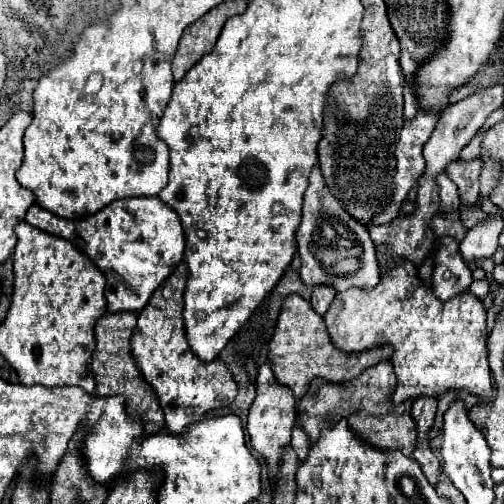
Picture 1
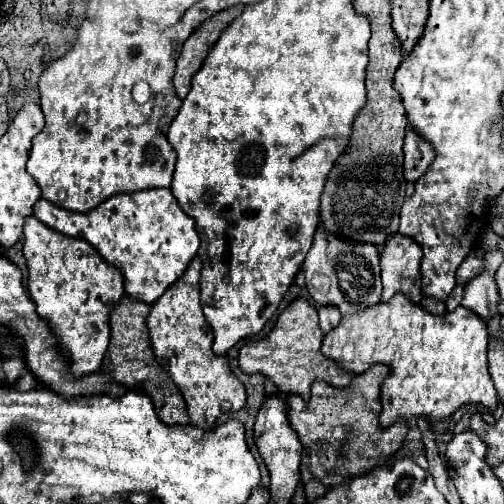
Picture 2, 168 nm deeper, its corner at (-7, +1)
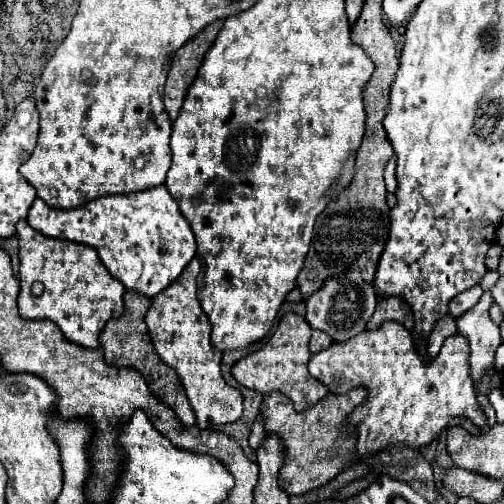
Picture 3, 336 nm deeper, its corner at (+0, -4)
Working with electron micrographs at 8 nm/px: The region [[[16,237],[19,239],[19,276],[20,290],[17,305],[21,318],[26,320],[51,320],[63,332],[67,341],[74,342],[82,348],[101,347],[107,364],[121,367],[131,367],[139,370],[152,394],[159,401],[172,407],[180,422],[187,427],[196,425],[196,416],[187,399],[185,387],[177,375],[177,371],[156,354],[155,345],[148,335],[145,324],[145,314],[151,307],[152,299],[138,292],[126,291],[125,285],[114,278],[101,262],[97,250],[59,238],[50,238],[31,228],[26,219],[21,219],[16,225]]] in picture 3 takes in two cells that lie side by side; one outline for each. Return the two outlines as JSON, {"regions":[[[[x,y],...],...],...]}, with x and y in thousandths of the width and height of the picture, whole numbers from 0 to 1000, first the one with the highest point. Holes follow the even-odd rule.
{"regions":[[[[52,435],[32,446],[32,470],[38,474],[38,548],[40,575],[34,605],[42,631],[52,635],[101,635],[125,659],[133,677],[147,679],[163,690],[198,688],[196,665],[212,637],[234,631],[246,617],[248,565],[226,552],[200,520],[192,496],[117,472],[99,472],[62,452]]],[[[250,577],[246,583],[246,617],[234,631],[212,637],[208,649],[196,665],[196,681],[206,700],[212,722],[240,728],[260,728],[276,734],[302,782],[315,796],[341,808],[345,821],[353,825],[357,837],[371,847],[389,843],[389,825],[371,792],[367,768],[351,744],[351,736],[329,718],[319,714],[310,702],[308,685],[294,665],[292,645],[288,643],[288,623],[300,609],[302,593],[274,579]]]]}

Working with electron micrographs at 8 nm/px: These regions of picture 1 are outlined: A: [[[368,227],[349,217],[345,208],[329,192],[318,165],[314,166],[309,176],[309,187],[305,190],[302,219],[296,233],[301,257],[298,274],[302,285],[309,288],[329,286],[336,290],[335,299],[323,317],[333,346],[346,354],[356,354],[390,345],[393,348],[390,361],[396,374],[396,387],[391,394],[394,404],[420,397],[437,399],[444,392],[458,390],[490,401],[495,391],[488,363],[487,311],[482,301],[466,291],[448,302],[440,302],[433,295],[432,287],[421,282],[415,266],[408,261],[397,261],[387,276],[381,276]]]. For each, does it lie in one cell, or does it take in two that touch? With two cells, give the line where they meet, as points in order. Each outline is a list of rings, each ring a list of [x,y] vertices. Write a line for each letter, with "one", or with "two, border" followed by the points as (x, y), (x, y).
A: two, border (381, 276), (378, 284), (370, 289), (348, 288), (336, 293)

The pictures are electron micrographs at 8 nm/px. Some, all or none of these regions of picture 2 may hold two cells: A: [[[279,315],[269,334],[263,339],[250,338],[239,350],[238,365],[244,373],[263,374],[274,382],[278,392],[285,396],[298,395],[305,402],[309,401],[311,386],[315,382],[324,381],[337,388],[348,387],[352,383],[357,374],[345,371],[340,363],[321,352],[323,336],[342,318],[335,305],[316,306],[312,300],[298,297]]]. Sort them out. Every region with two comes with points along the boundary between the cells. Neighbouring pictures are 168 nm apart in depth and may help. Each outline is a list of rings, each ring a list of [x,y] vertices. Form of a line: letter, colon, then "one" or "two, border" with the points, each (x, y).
A: two, border (317, 306), (319, 328), (324, 334)

